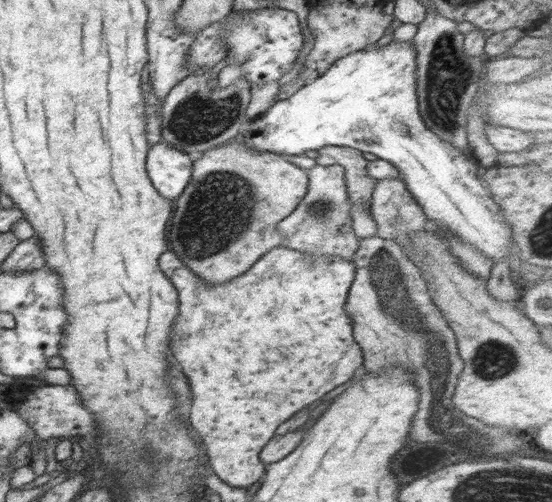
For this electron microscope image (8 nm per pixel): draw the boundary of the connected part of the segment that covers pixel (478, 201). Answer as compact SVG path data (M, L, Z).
M392 39L387 45L380 48L367 47L367 49L359 50L349 55L341 57L329 66L329 69L320 75L315 80L300 87L291 97L275 102L267 111L260 115L255 120L248 121L244 125L245 131L243 134L243 145L255 149L257 153L275 153L277 155L283 154L287 156L304 155L306 151L319 151L327 149L329 146L344 146L357 149L361 152L371 153L379 159L392 163L400 173L401 180L407 186L407 190L412 193L413 199L421 206L423 213L427 216L431 226L449 229L449 233L453 233L463 243L471 243L475 249L478 249L483 256L491 258L493 264L501 263L503 261L512 261L516 258L516 249L513 249L513 233L511 233L511 225L503 219L501 215L501 207L491 199L491 193L487 191L487 187L477 179L477 165L473 161L469 161L465 153L461 153L459 149L451 147L449 143L445 143L431 133L430 129L425 126L420 114L420 107L418 104L417 95L417 80L416 80L416 57L417 50L413 40L400 42Z

